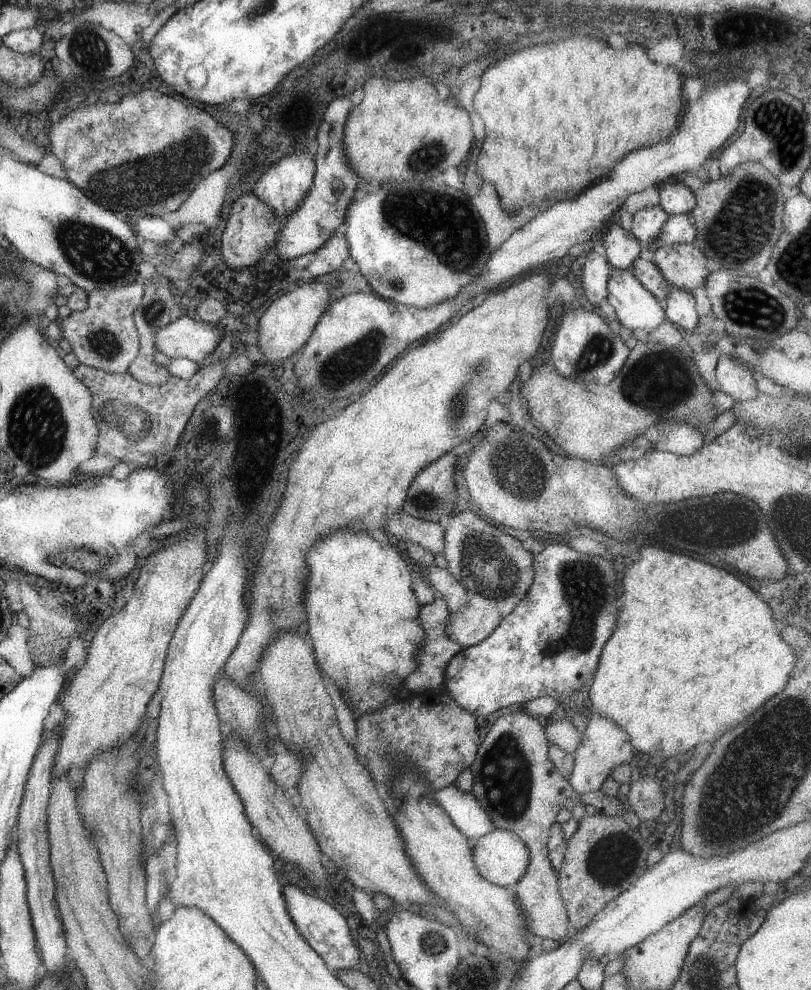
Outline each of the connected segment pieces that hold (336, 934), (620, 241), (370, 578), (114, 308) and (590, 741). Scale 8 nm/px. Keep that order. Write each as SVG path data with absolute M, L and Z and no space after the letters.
M287 884L281 888L283 900L287 906L287 914L293 920L301 938L317 953L328 968L335 970L349 970L360 959L355 942L351 939L351 928L345 918L339 914L337 906L328 900L322 901L313 893L303 892L295 885Z
M616 220L609 223L609 230L601 240L606 261L617 270L629 269L643 247L631 231L623 230Z
M335 528L329 534L317 536L313 540L313 544L305 552L305 566L307 566L309 574L307 574L305 592L303 592L303 605L307 616L307 632L312 640L314 657L316 658L318 669L331 678L345 704L351 709L355 721L359 720L367 712L375 712L375 710L385 708L384 704L387 702L388 696L383 692L385 692L386 683L397 684L397 677L399 677L399 682L401 682L401 680L404 680L404 677L415 670L415 655L418 652L419 646L421 646L421 640L423 640L423 628L419 626L418 620L419 606L411 590L410 565L405 562L405 558L399 553L400 549L401 543L397 543L395 540L389 544L381 544L367 532L351 530L351 528Z
M138 279L119 290L105 292L92 290L88 293L87 304L81 312L73 312L58 320L61 336L69 342L71 353L78 364L91 367L105 374L123 374L137 356L139 337L133 322L133 312L137 310L143 296L145 281Z
M588 714L588 723L583 731L583 735L580 737L580 743L577 748L575 748L573 752L573 768L571 774L568 776L568 783L571 788L583 796L584 798L594 795L596 791L599 791L601 788L601 784L603 784L603 780L607 778L608 775L611 774L611 771L618 764L628 762L634 754L633 747L631 746L630 738L626 732L623 732L617 724L613 724L611 720L605 720L601 715L594 714L591 716Z

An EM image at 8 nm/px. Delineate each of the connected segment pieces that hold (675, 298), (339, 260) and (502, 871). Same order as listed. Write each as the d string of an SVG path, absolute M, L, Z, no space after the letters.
M670 290L667 298L663 300L666 319L678 329L690 332L699 322L695 299L688 290Z
M345 222L341 223L335 232L315 250L313 260L306 266L306 275L303 280L313 280L317 276L326 275L342 268L343 262L350 257L344 230L347 230Z
M501 829L478 838L472 854L479 876L503 888L512 889L529 864L529 854L521 839Z

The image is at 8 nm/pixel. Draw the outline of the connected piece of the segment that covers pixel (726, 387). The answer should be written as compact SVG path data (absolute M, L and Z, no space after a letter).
M719 355L714 370L718 389L727 396L731 396L733 400L753 400L759 394L753 374L745 366L739 366L730 357Z

